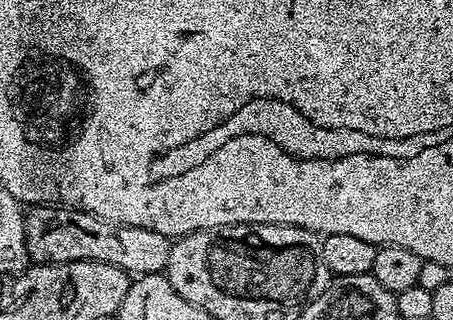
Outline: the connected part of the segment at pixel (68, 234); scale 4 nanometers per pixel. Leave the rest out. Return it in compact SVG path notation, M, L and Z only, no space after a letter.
M31 205L25 210L24 216L26 250L31 262L38 265L99 261L120 267L138 277L147 277L153 273L165 274L172 241L160 235L160 231L117 225L79 209L67 209L65 205Z

